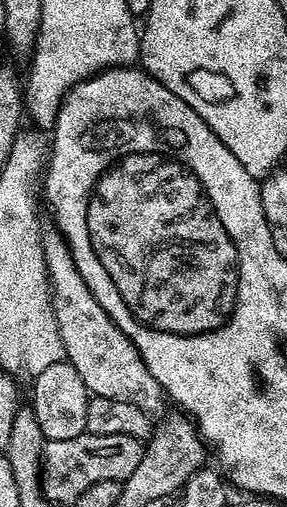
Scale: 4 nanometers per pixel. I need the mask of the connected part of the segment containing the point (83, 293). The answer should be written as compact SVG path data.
M58 230L50 231L43 232L43 257L47 267L47 281L51 283L51 305L59 323L63 351L70 367L80 376L91 396L117 398L119 402L133 402L133 406L145 410L148 416L158 417L164 411L164 409L162 410L163 404L165 405L163 388L157 382L157 378L153 378L153 374L149 374L149 366L145 366L141 354L135 349L130 338L115 325L113 318L101 306L101 302L97 302L97 298L93 298L89 286L85 284L85 278L81 278L81 274L73 262L69 246L63 239L63 233Z

